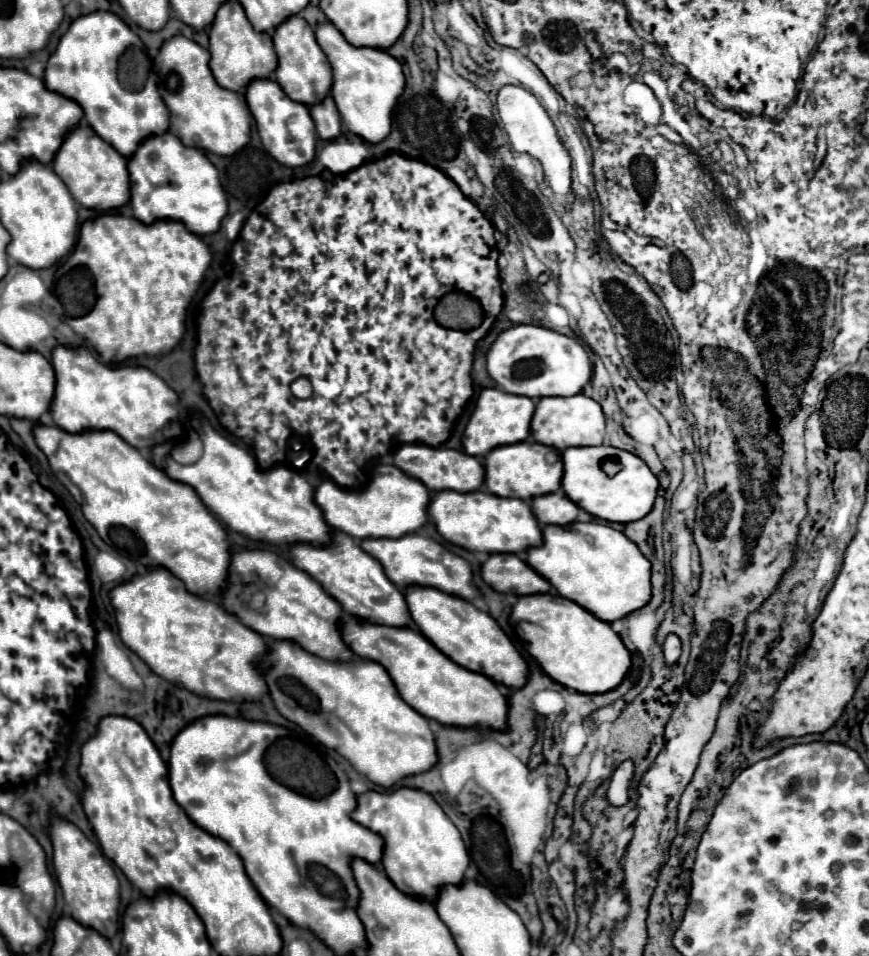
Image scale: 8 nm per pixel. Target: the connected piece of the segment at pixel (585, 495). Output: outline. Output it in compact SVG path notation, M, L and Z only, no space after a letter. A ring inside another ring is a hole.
M587 446L587 448L567 448L563 452L563 490L565 494L583 510L595 518L607 522L635 522L647 516L653 508L659 480L649 470L649 466L631 452L613 446ZM605 460L619 460L621 470L615 476L607 476L603 470Z

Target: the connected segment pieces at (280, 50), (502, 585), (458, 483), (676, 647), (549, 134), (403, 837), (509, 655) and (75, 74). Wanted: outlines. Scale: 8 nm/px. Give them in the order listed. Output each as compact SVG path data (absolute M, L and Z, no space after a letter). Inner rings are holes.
M291 16L281 26L275 28L273 44L279 56L275 80L285 90L285 94L305 106L313 106L313 102L321 102L321 98L325 98L333 86L333 76L331 76L331 66L315 40L313 28L301 16Z
M491 554L481 566L481 576L495 590L517 596L545 594L551 590L551 584L515 554Z
M405 444L395 452L393 458L395 458L395 466L399 466L405 474L421 480L431 492L441 492L441 490L475 492L485 482L485 470L481 470L481 460L459 450L433 448L425 444Z
M669 634L665 644L663 644L663 652L665 652L665 662L667 664L675 664L681 656L681 640L677 634Z
M503 86L497 92L497 112L503 120L503 128L509 136L511 148L515 152L525 152L525 154L537 158L543 166L543 172L545 172L545 178L547 178L551 190L555 194L563 196L567 204L573 204L575 194L571 190L571 156L569 156L563 140L559 138L553 120L547 116L547 112L539 104L539 100L521 86Z
M399 788L393 794L367 792L357 796L357 810L351 818L385 840L381 866L403 894L433 904L443 886L463 882L467 848L459 830L431 794L413 788Z
M411 586L407 588L405 598L415 626L453 662L457 662L459 666L471 672L483 674L507 688L517 690L525 686L525 670L529 670L525 658L519 654L519 650L509 640L509 636L487 612L479 610L477 606L473 606L463 598L445 594L437 588Z
M93 12L79 16L61 38L47 62L45 86L51 92L73 98L83 108L89 126L121 156L131 158L133 150L149 134L165 134L169 130L169 110L157 92L155 74L146 82L151 67L152 61L141 48L141 40L117 14Z

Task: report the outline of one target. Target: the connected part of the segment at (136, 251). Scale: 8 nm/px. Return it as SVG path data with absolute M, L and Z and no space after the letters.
M105 214L95 220L87 220L81 226L79 242L75 252L67 258L67 270L75 266L85 266L95 280L97 302L91 312L79 318L67 316L67 324L85 340L93 344L105 364L119 364L131 356L157 356L171 352L185 334L185 314L193 300L199 284L203 282L205 270L211 264L211 250L193 232L189 232L181 222L157 220L155 224L143 224L135 218L125 218L119 214Z

